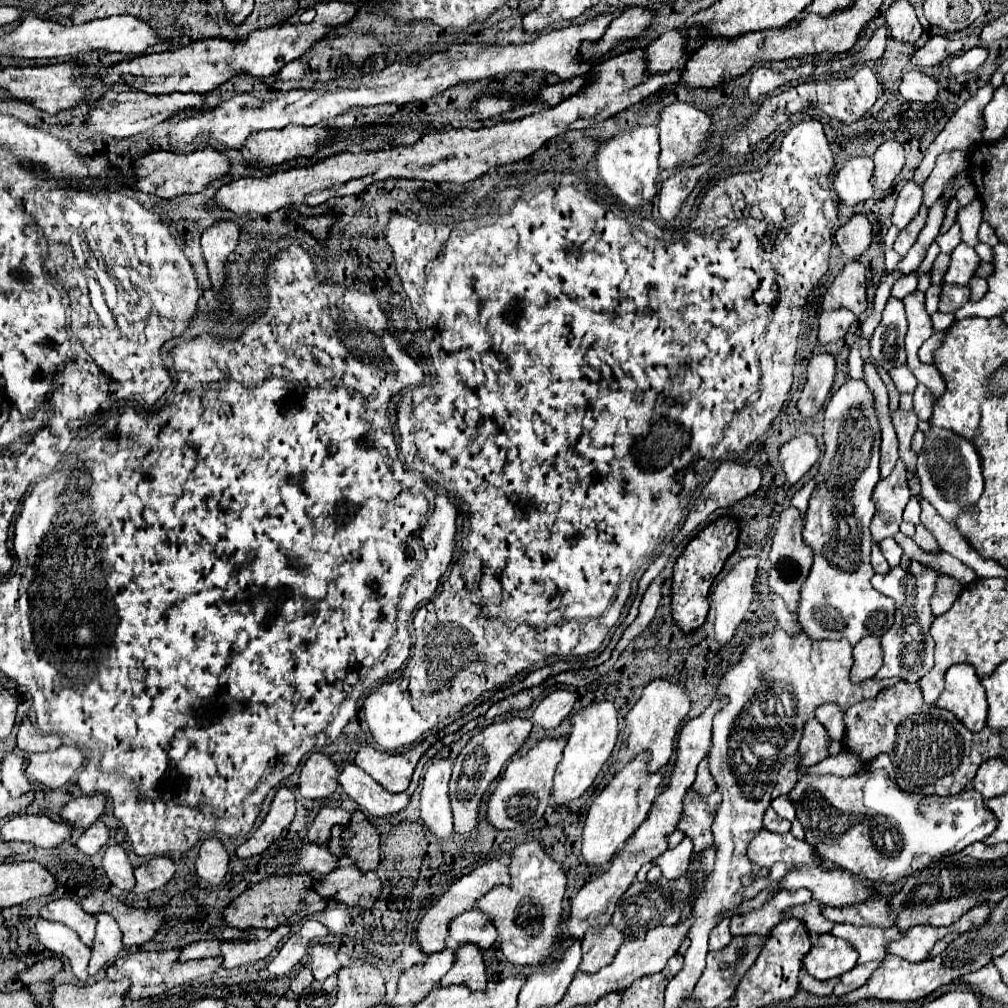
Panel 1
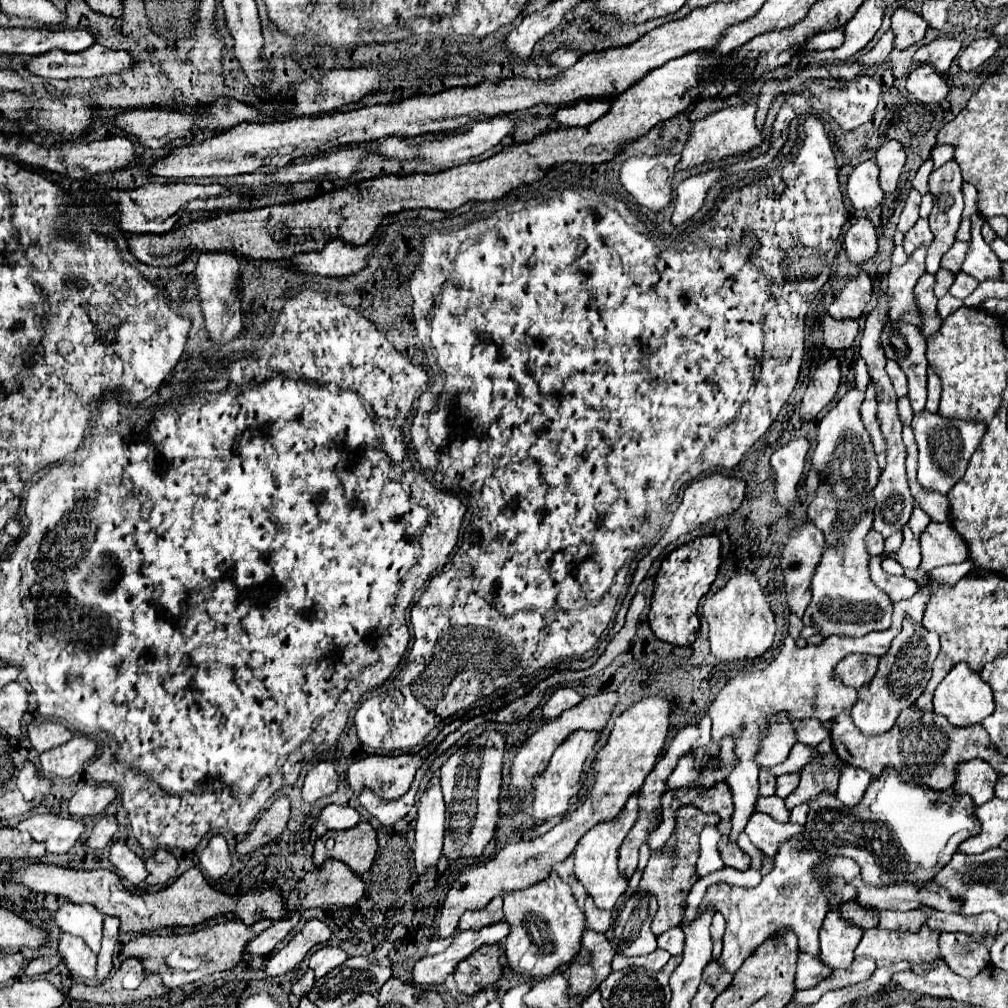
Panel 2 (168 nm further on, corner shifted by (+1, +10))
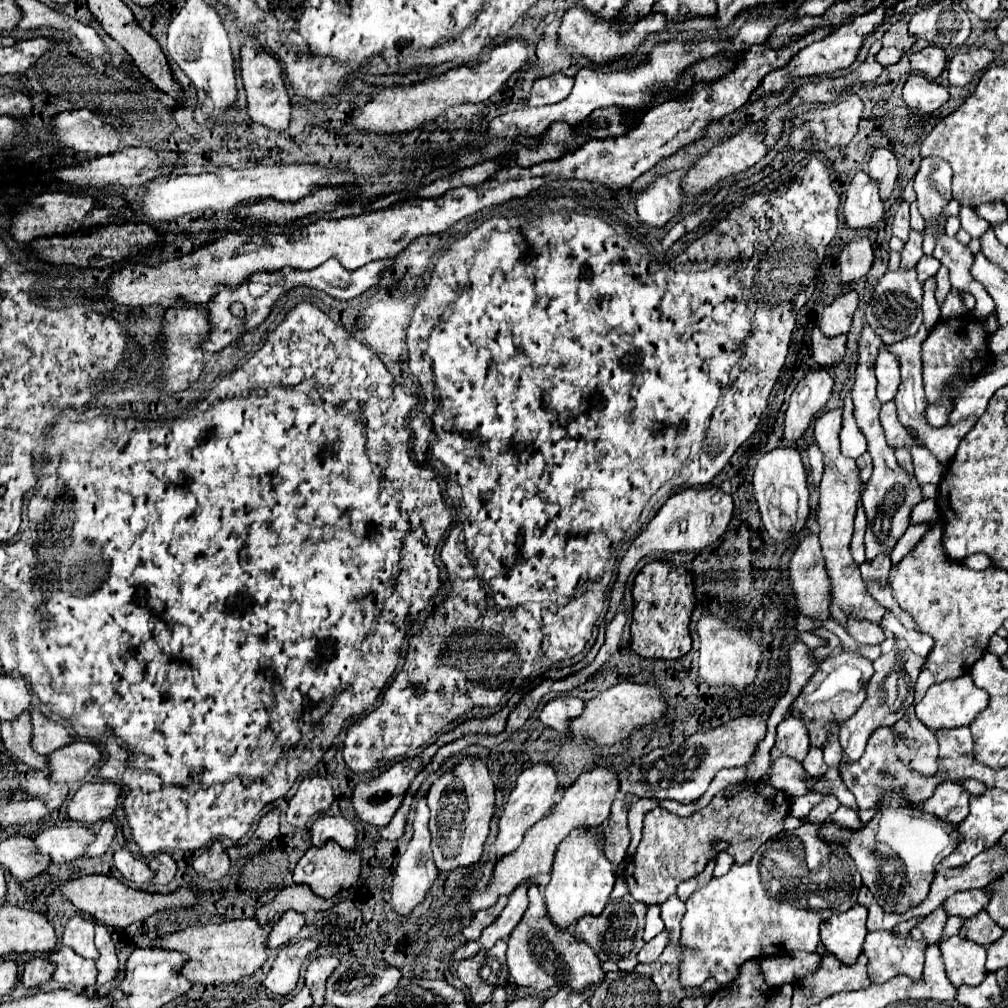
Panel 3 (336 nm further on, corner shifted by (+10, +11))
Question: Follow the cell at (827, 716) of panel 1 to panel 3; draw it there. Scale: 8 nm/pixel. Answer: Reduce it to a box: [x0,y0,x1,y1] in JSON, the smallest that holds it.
[771,716,809,762]

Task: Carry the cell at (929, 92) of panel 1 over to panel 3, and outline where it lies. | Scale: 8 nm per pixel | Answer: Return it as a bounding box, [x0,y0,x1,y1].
[903,74,949,114]

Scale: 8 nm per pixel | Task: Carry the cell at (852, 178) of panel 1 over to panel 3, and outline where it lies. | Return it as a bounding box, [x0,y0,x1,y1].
[843,172,883,230]

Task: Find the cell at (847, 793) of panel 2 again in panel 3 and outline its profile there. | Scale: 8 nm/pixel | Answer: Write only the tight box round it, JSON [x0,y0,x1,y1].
[679,805,863,988]

